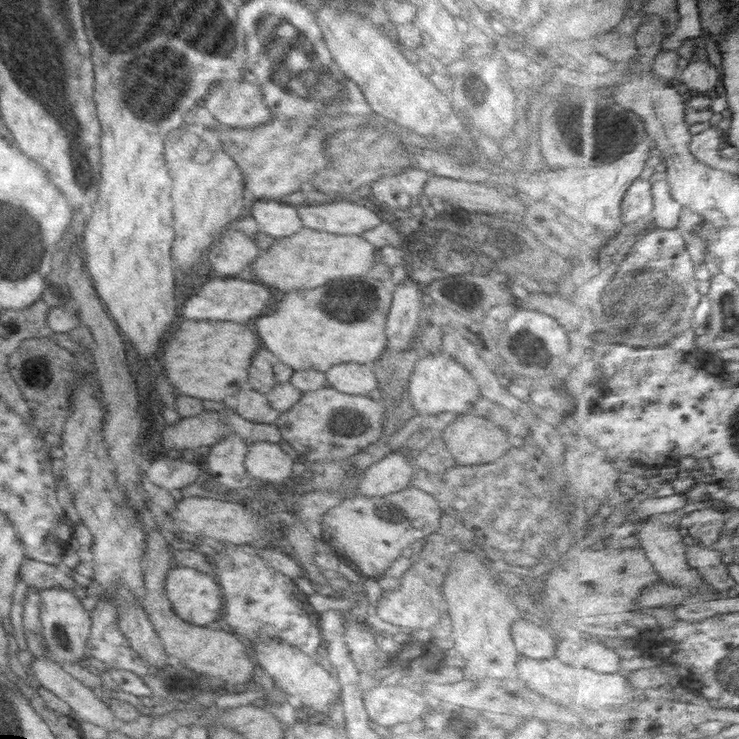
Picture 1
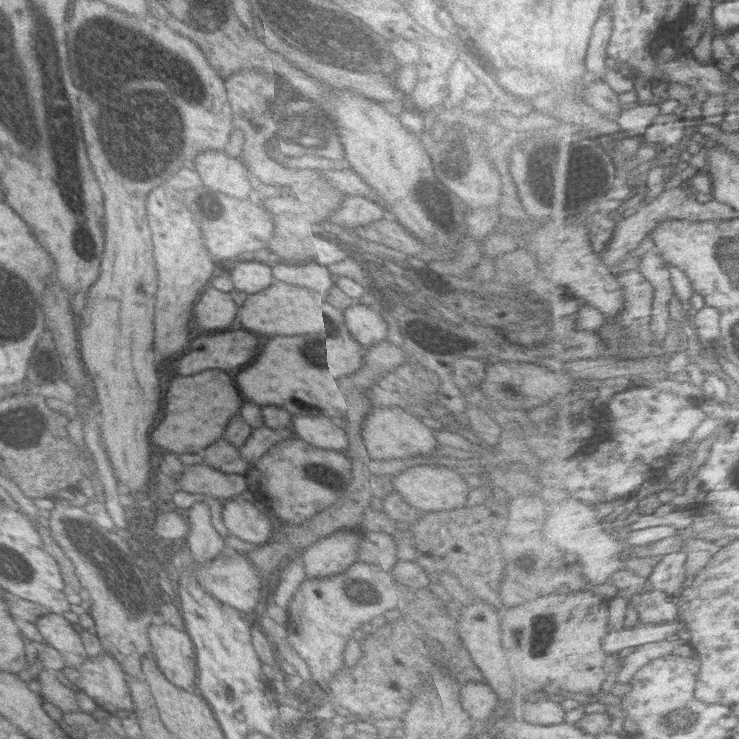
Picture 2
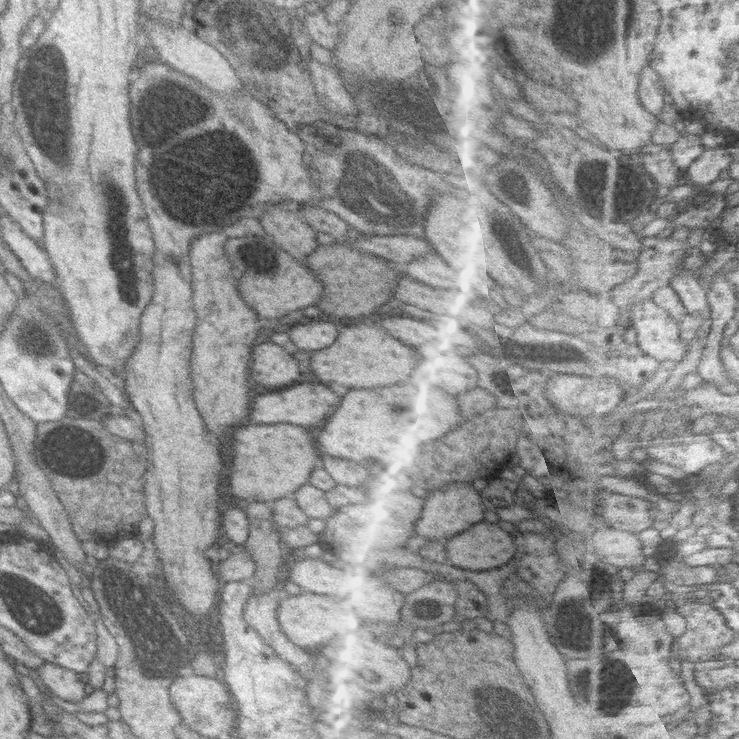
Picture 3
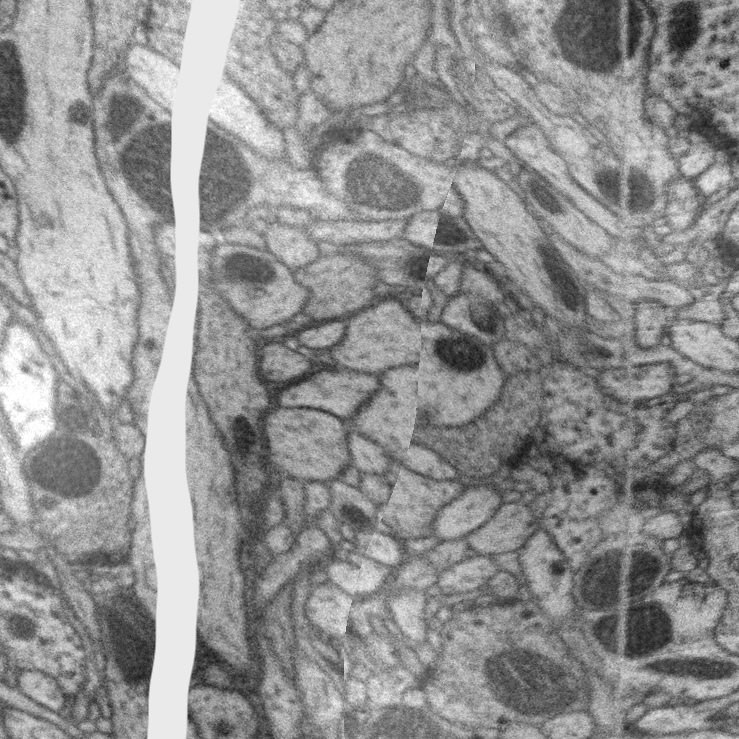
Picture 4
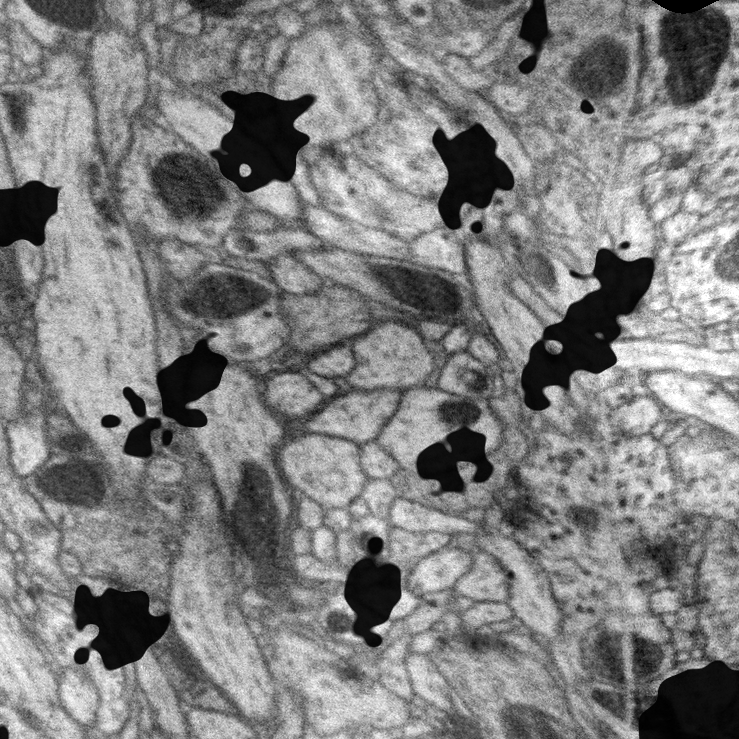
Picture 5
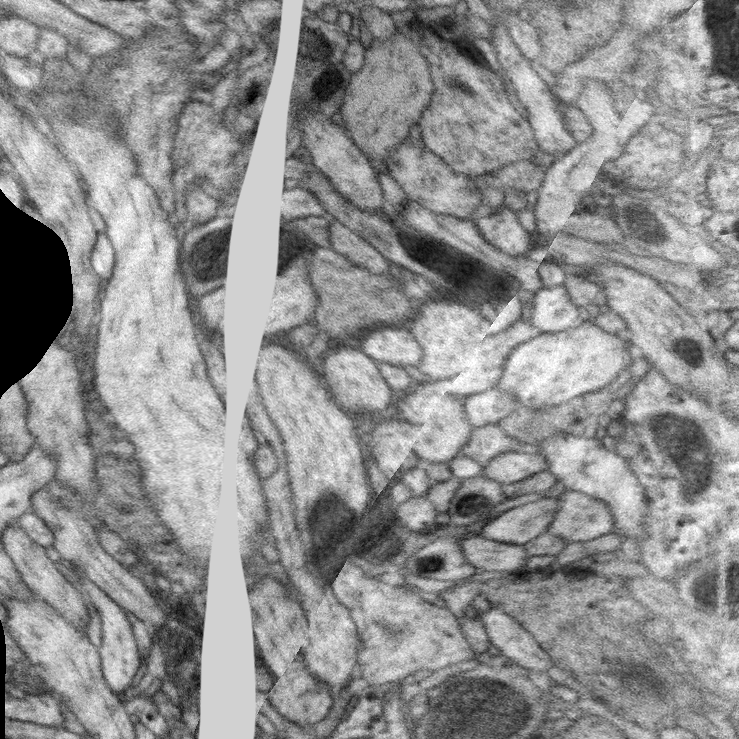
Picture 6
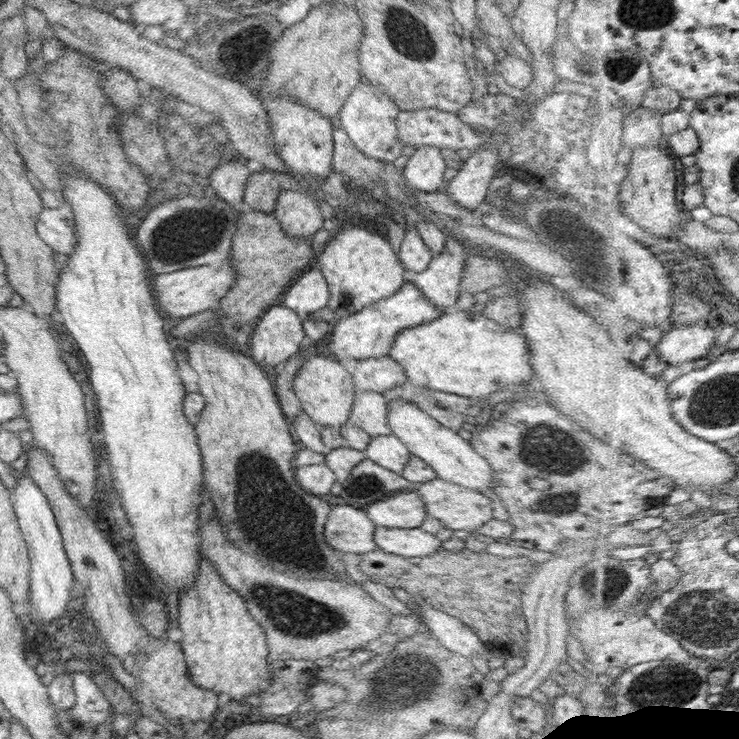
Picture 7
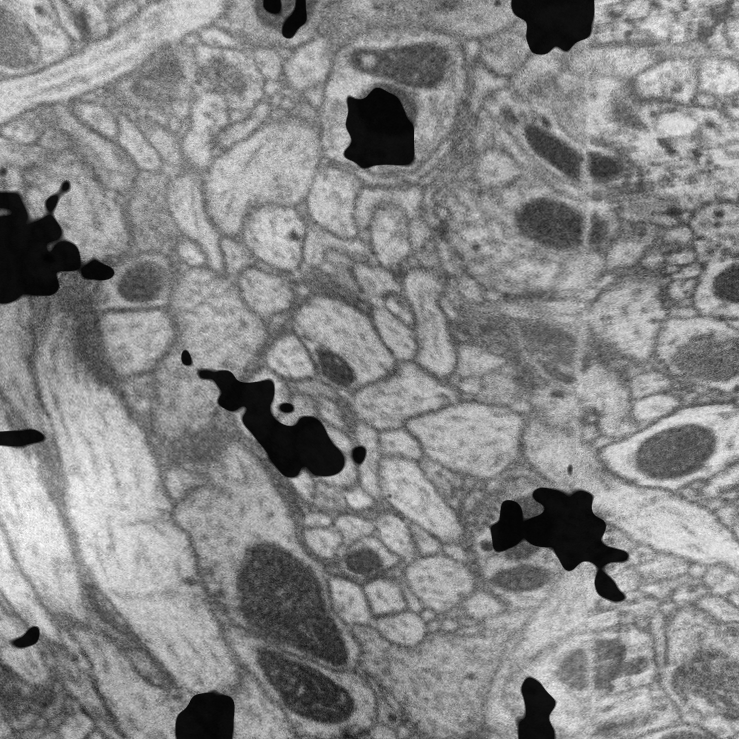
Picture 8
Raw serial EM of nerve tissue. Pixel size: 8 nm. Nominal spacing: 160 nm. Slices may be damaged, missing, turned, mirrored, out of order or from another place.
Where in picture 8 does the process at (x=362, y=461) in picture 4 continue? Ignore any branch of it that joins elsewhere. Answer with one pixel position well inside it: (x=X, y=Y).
(x=402, y=443)

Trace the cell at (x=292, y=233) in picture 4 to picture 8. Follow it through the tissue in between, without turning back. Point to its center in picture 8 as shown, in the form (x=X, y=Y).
(x=262, y=293)

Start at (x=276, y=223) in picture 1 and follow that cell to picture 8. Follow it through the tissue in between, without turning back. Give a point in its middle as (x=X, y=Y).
(x=289, y=359)

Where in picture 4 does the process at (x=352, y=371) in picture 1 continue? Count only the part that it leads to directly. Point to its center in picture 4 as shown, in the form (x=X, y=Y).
(x=426, y=462)

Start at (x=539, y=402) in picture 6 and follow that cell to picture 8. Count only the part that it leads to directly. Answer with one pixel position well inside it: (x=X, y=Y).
(x=479, y=440)

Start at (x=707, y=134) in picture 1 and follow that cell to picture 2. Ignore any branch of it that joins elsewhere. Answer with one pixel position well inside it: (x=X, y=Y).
(x=676, y=204)

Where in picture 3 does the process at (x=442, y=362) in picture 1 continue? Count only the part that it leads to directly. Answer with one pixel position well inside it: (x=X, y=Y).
(x=450, y=511)

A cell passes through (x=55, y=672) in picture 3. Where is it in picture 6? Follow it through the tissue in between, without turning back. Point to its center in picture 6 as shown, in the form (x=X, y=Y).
(x=119, y=656)

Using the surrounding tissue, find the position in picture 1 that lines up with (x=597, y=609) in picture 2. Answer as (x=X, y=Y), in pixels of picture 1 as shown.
(x=649, y=563)

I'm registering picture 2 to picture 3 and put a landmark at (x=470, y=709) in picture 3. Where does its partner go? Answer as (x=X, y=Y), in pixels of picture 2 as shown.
(x=412, y=697)

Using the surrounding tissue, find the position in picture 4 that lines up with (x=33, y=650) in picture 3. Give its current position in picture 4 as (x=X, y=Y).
(x=15, y=666)

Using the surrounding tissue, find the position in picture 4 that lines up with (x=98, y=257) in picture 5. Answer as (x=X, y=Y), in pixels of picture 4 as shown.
(x=79, y=215)

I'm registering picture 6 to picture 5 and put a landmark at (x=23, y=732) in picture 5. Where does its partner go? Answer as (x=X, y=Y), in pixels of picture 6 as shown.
(x=74, y=719)

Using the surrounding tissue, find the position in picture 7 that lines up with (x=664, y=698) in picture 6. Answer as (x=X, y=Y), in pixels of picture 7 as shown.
(x=550, y=660)

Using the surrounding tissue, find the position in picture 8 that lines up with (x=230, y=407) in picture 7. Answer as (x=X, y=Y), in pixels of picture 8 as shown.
(x=213, y=479)

